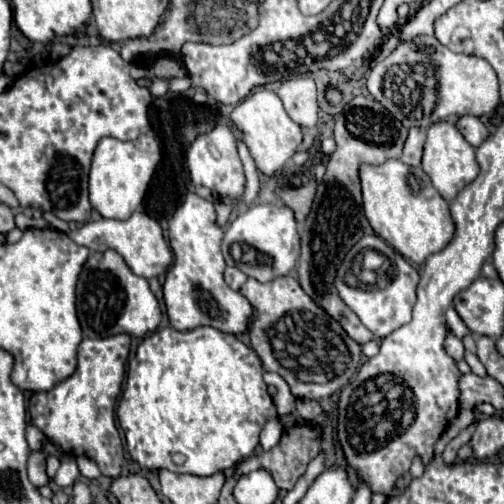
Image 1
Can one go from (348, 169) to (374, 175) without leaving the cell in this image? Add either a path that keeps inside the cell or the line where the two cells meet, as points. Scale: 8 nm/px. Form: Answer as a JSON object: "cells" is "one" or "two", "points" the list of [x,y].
{"cells":"two","points":[[369,230],[369,222],[363,209],[360,179],[358,176],[360,166],[362,164],[378,165],[383,164],[386,160],[400,159]]}

